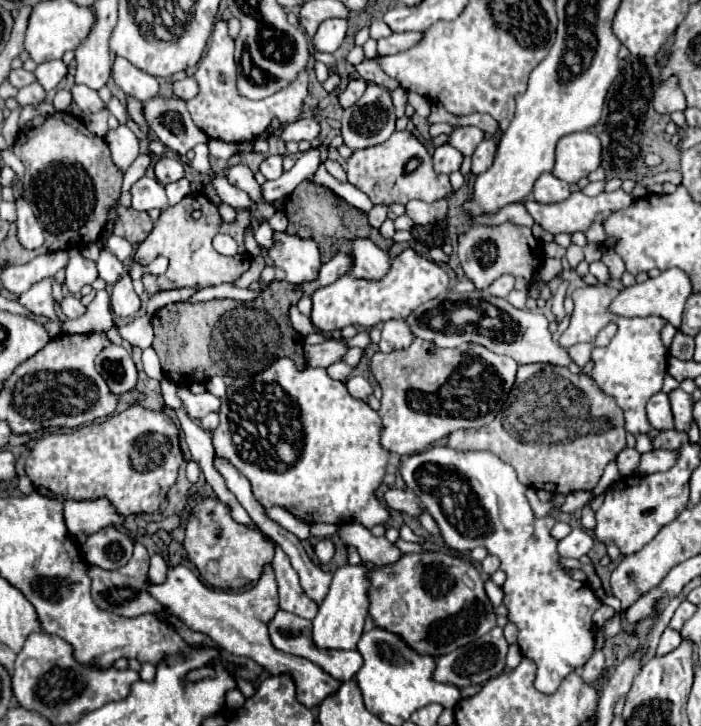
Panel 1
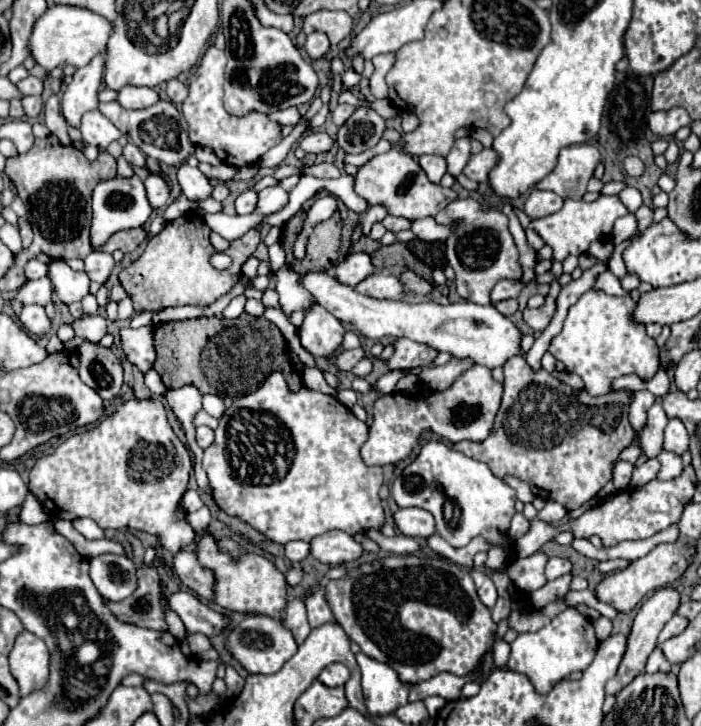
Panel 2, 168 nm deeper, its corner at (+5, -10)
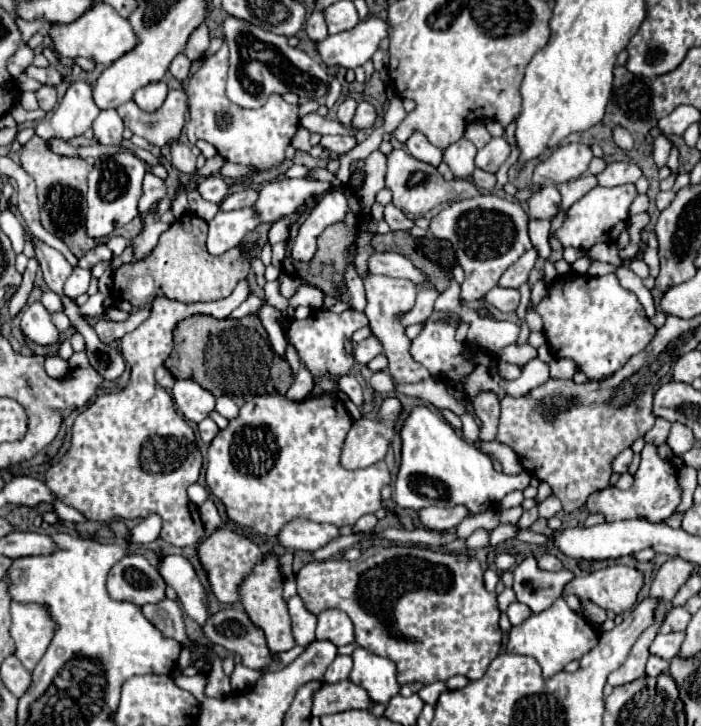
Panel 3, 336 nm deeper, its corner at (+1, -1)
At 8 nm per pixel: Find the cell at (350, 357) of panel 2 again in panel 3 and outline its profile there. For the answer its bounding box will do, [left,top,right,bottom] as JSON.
[353,337,383,365]

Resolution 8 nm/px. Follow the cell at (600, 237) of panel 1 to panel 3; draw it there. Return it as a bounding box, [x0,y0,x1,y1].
[587,243,621,267]

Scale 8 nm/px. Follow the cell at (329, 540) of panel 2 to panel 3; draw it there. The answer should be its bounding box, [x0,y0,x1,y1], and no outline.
[277,519,339,551]

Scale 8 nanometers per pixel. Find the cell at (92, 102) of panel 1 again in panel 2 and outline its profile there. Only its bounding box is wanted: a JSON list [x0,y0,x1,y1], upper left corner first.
[79,110,121,150]

